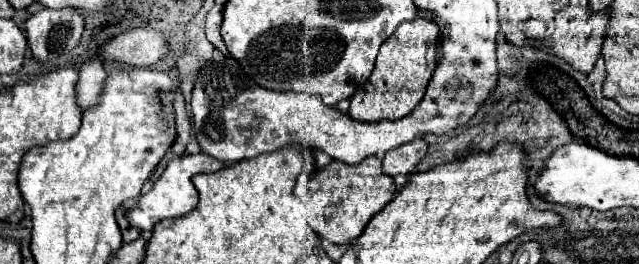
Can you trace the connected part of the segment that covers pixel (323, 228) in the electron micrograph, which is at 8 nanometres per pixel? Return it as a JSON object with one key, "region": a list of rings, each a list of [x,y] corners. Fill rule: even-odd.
{"region":[[[367,157],[359,165],[331,161],[323,169],[317,169],[305,185],[303,203],[307,207],[307,223],[319,237],[335,245],[347,245],[347,237],[359,237],[369,219],[395,197],[395,191],[393,177],[381,171],[381,159],[377,157]]]}

